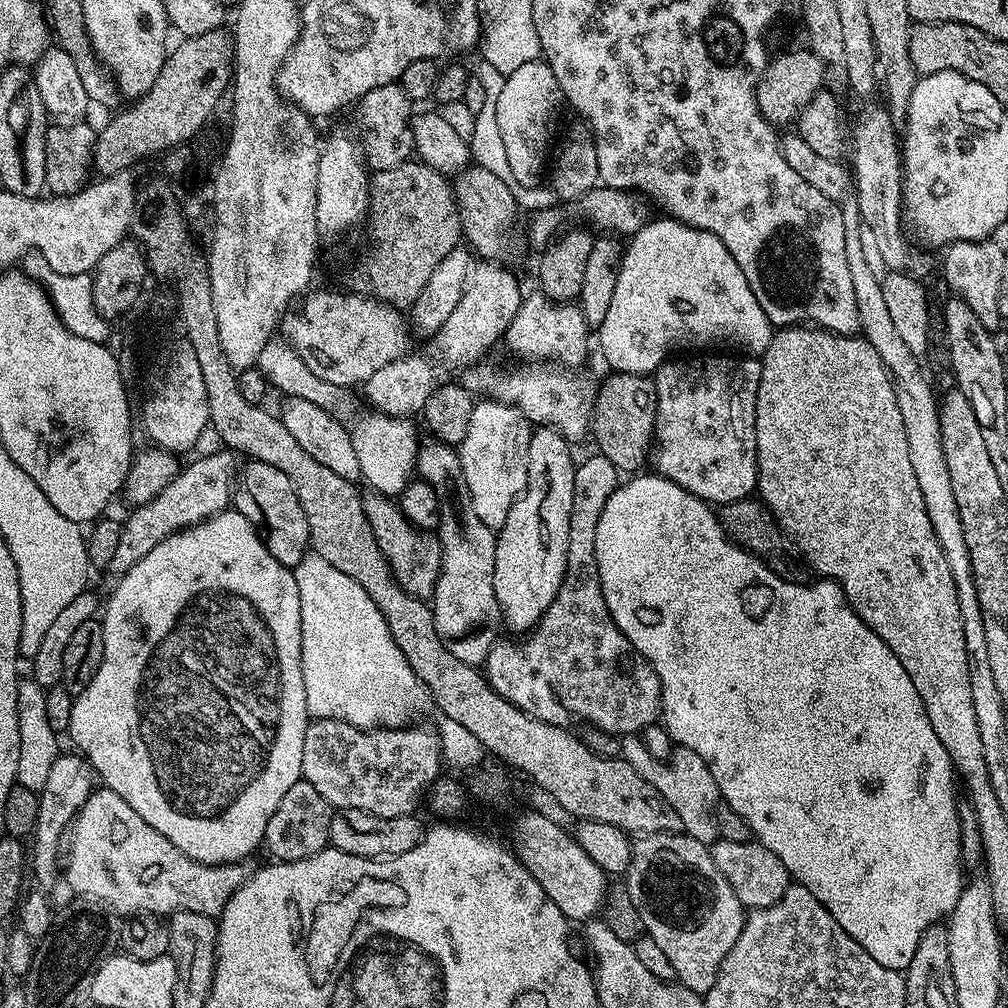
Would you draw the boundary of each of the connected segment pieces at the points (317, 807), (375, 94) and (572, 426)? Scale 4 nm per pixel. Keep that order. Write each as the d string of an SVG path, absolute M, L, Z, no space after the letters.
M300 779L286 790L282 802L278 802L278 810L270 814L270 822L266 822L266 834L264 835L263 847L273 861L294 862L302 858L310 858L318 854L330 844L330 822L332 821L333 807L310 786L310 782Z
M398 82L378 86L358 101L359 108L360 134L358 130L358 140L362 145L367 167L381 172L390 170L399 164L405 164L414 152L412 146L414 104L408 99L406 90L402 90L402 86Z
M476 362L462 372L463 386L473 397L499 398L505 404L512 404L522 410L529 424L555 428L569 442L589 435L597 385L591 384L583 376L583 371L557 366L552 362L516 362L513 368L484 363Z

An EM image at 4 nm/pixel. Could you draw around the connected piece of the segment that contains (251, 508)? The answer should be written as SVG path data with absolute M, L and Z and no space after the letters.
M257 460L245 465L244 473L242 468L233 487L231 507L256 527L266 550L270 550L279 564L295 569L310 548L306 510L302 510L302 502L298 502L298 494L294 494L294 486L282 470L274 470L274 466L266 466Z

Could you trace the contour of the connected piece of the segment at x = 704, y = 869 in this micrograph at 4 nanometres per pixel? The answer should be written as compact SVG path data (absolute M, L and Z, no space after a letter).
M680 832L641 835L632 845L626 879L626 895L630 902L634 902L634 910L638 910L643 931L654 938L662 954L670 958L670 966L674 966L676 971L676 980L695 992L708 992L716 981L716 973L720 971L726 954L737 941L746 915L744 905L738 902L738 894L734 894L730 882L722 878L718 866L714 866L709 845Z

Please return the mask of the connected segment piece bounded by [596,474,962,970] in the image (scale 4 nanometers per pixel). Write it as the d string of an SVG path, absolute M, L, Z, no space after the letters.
M636 474L625 479L620 487L614 490L614 494L610 494L610 498L598 518L596 561L602 582L602 594L606 598L610 618L618 626L618 630L628 639L632 649L651 666L654 674L658 674L662 727L668 731L673 745L694 750L694 754L698 754L698 758L702 758L702 762L706 762L710 774L714 774L716 789L720 791L723 803L731 806L738 814L742 814L742 818L750 826L753 837L758 843L766 846L766 850L770 850L770 854L774 854L778 858L778 862L782 862L782 866L786 866L789 877L795 883L810 890L810 894L814 894L814 898L818 898L818 902L822 902L822 906L826 906L826 910L830 910L834 922L838 922L838 926L842 926L842 930L846 930L846 934L850 934L850 938L857 940L862 946L862 950L866 950L866 954L870 954L870 958L874 958L874 962L882 962L882 966L887 968L908 969L910 958L914 958L914 950L918 950L918 942L922 938L922 934L931 924L939 924L950 915L958 902L962 887L959 816L956 809L958 780L954 775L950 754L946 754L946 746L942 746L942 742L938 742L938 734L934 734L934 726L930 726L926 706L922 702L922 698L918 698L918 690L914 690L914 682L910 682L910 674L906 674L902 662L898 662L898 658L894 658L894 650L890 650L890 646L886 646L886 642L882 642L882 638L878 638L878 634L874 634L874 630L870 630L870 626L866 626L866 622L862 622L862 618L848 605L848 599L845 598L844 592L835 580L820 578L815 581L817 584L791 584L790 581L783 580L778 573L768 569L771 567L761 557L752 555L751 552L741 548L739 544L734 544L729 540L728 535L724 532L724 527L720 525L713 505L709 504L707 500L699 500L694 494L682 490L682 486L670 482L662 475L644 475Z

